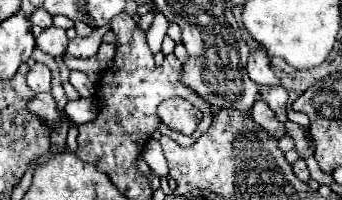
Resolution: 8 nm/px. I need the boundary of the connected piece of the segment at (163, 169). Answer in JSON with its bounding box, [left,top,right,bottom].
[142,139,168,177]

